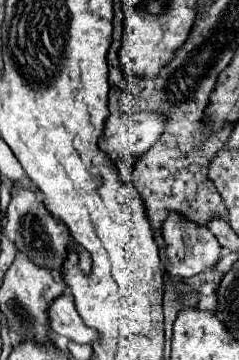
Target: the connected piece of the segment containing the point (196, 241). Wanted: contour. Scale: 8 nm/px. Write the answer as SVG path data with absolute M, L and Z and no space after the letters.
M169 212L167 220L163 222L161 228L163 234L163 242L165 242L165 272L171 278L191 278L199 272L205 272L209 268L213 268L219 260L219 242L215 240L215 236L209 232L207 226L199 228L199 224L191 224L191 220L183 220L183 216L179 216L179 212Z

